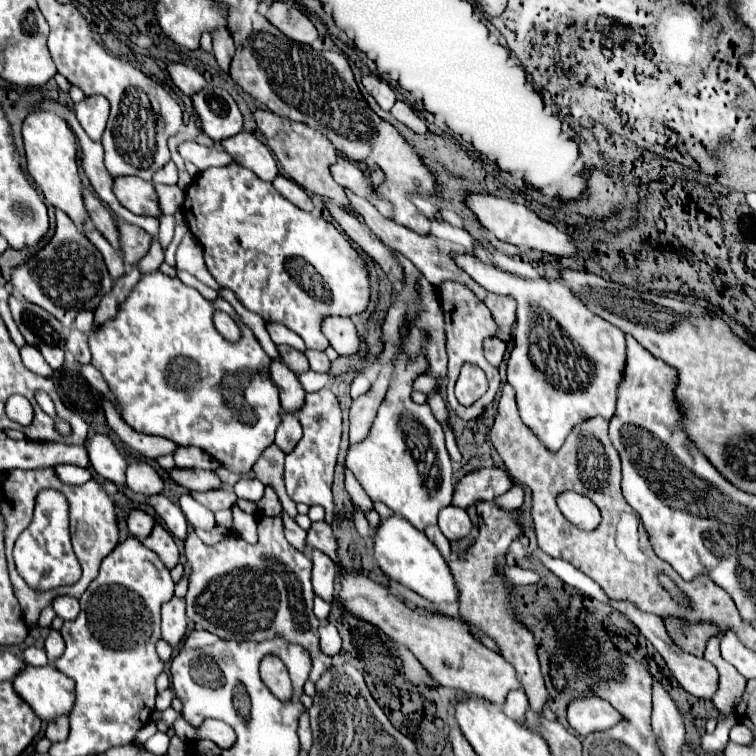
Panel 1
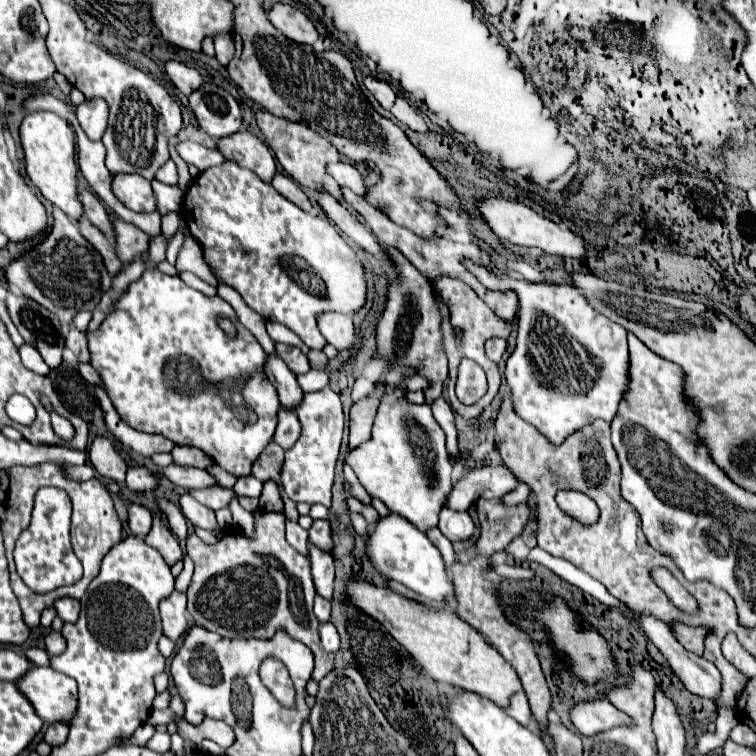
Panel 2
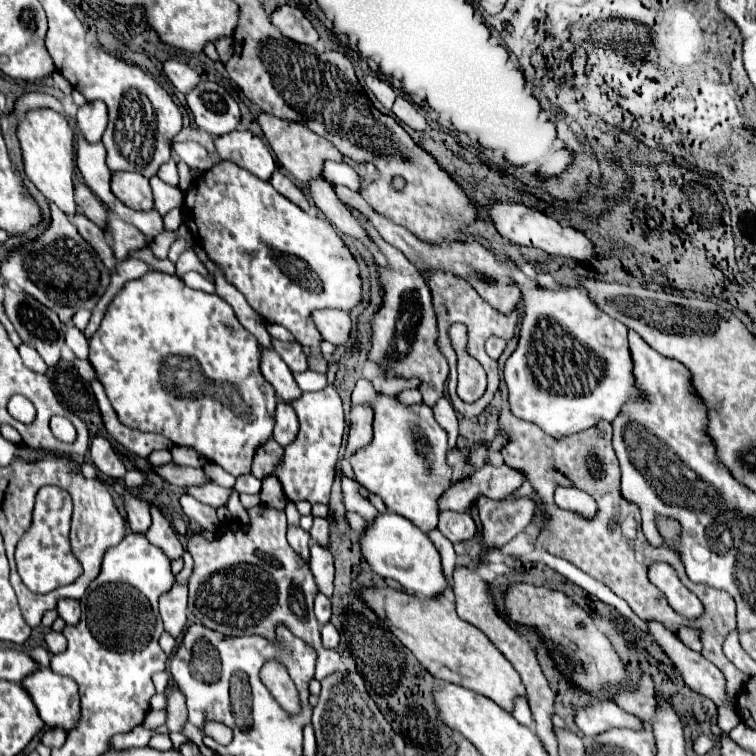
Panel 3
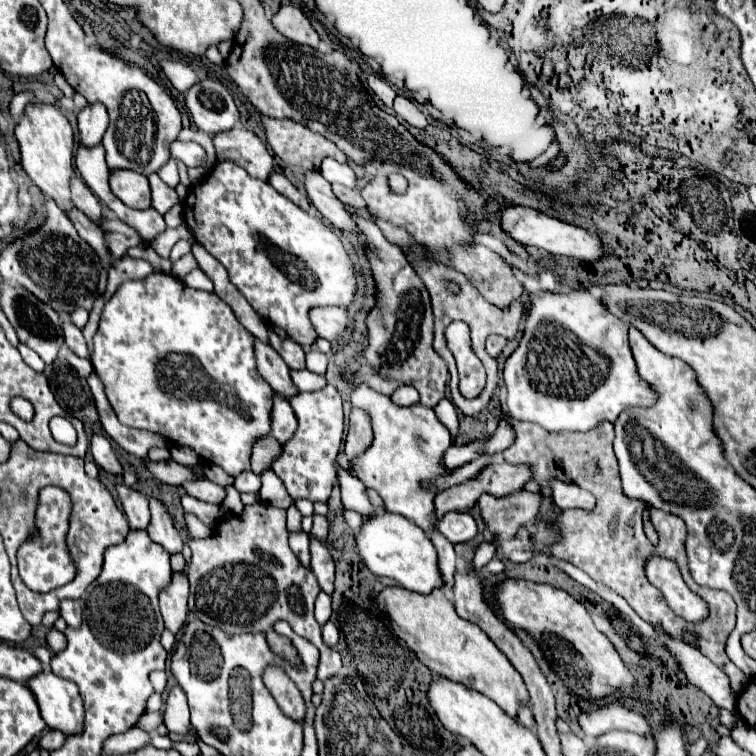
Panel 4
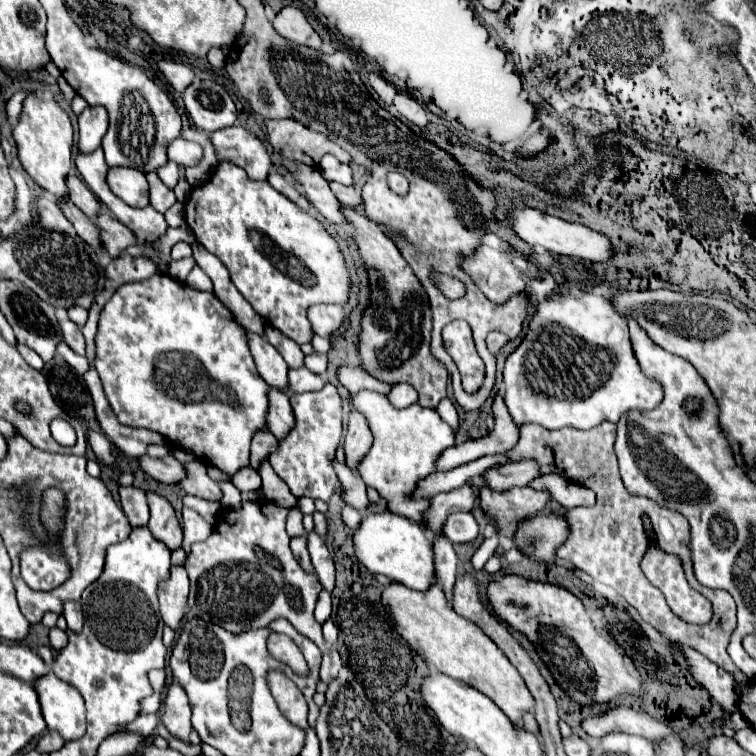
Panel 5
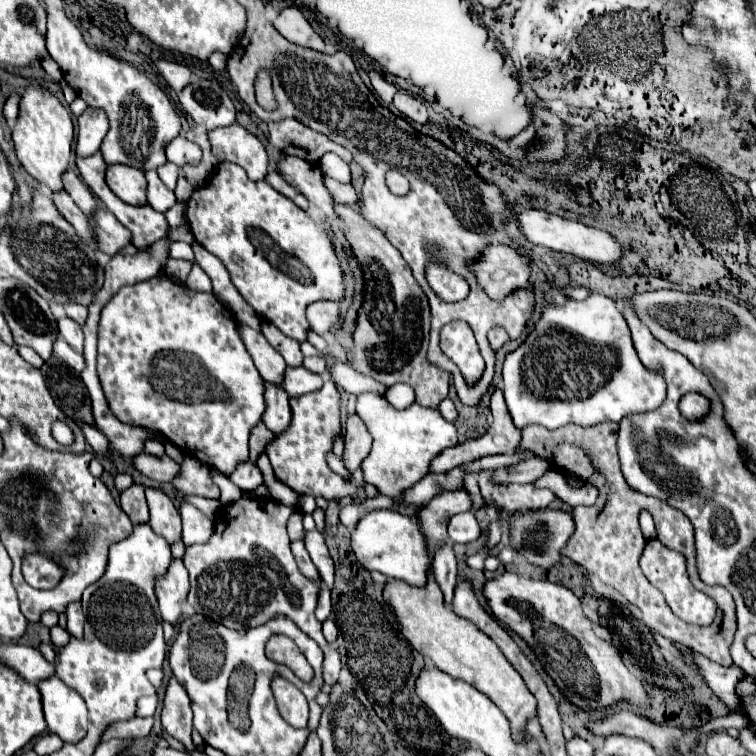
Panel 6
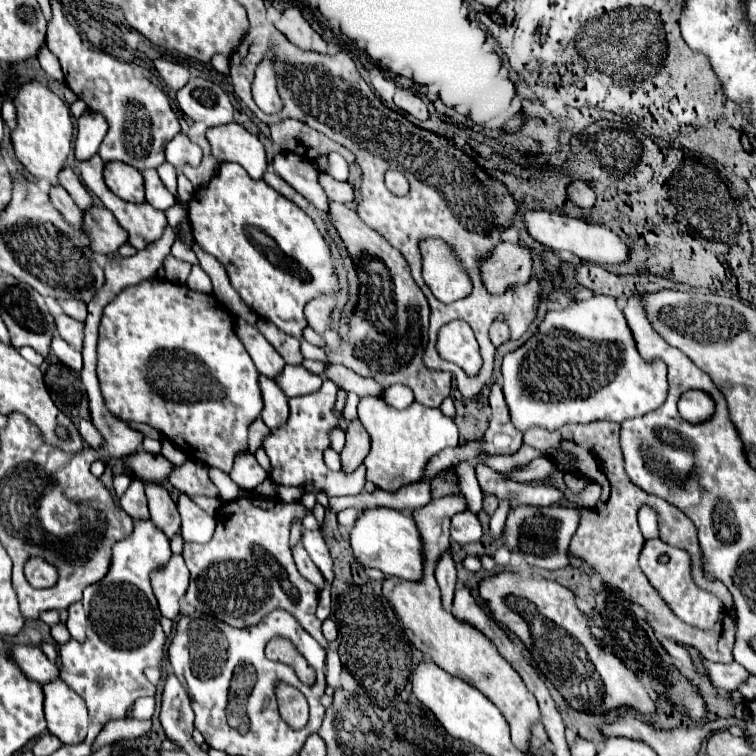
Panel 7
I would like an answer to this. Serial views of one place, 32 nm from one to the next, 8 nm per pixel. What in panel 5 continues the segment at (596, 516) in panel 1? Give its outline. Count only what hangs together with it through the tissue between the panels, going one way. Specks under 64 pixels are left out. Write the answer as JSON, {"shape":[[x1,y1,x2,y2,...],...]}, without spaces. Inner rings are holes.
{"shape":[[548,474,542,478,536,478,529,484,534,490,544,490,548,488,548,492,552,494,552,500,556,500,560,506,564,508,576,508,576,506,594,506,596,496,592,490,568,482,556,474]]}

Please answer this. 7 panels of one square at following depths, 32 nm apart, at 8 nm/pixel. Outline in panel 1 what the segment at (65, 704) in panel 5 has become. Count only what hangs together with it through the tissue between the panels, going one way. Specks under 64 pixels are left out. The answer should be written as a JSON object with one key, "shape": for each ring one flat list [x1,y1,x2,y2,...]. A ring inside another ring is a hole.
{"shape":[[52,664,40,668,24,666,12,678,12,686,42,720,52,720,52,716,60,716,60,712,70,714,72,710,74,684]]}

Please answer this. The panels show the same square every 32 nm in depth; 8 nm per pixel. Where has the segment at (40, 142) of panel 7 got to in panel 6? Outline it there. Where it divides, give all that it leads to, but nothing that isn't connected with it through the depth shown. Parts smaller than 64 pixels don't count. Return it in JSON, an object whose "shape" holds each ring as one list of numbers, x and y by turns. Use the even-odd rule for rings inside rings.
{"shape":[[40,86,26,88,20,102,18,124,12,130,12,140,20,164,32,178,46,184,52,192,64,190,62,174,70,168,72,154,72,118,56,96,46,94]]}

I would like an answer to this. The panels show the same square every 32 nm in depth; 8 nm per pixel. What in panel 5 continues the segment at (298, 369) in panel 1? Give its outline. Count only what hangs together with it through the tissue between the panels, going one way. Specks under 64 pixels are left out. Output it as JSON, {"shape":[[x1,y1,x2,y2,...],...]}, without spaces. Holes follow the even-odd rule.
{"shape":[[266,326,266,340,282,354,282,358,286,360,286,364,290,368,302,368,304,366,304,354,302,354,300,346,294,340,290,340,284,334,280,334,272,326]]}

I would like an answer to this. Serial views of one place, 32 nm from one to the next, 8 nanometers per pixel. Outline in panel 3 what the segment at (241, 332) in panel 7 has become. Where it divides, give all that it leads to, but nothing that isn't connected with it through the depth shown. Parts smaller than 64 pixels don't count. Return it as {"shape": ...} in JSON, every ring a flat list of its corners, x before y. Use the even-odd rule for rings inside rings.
{"shape":[[262,348,260,370,262,370,264,378,276,388,276,394,284,404,292,404,294,400,298,400,302,396,302,390,298,388,294,374,284,364,284,360,280,360,280,356,276,356,274,350]]}

